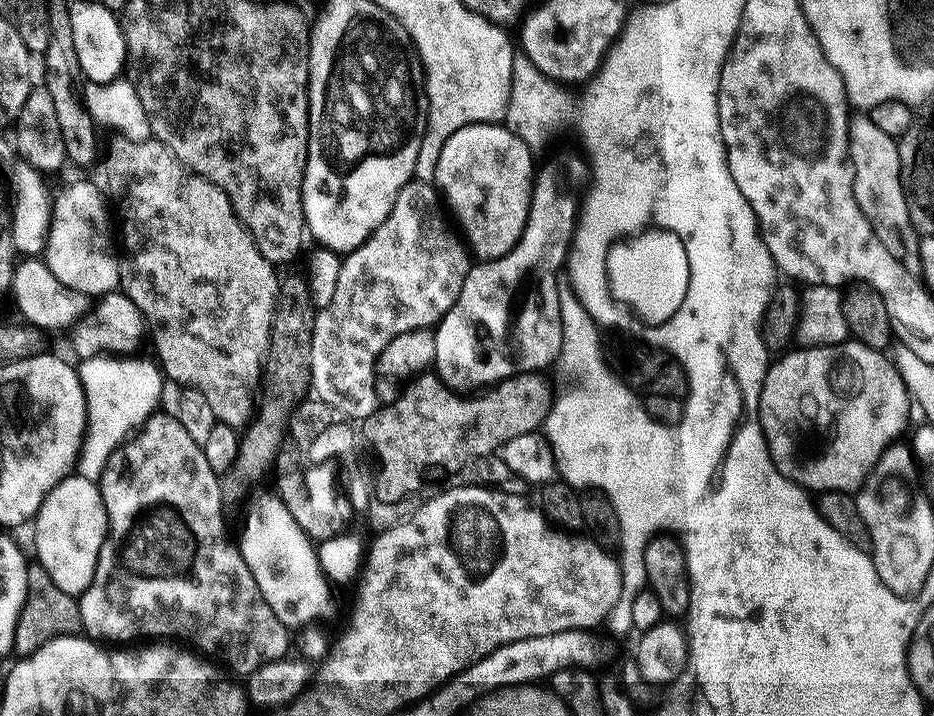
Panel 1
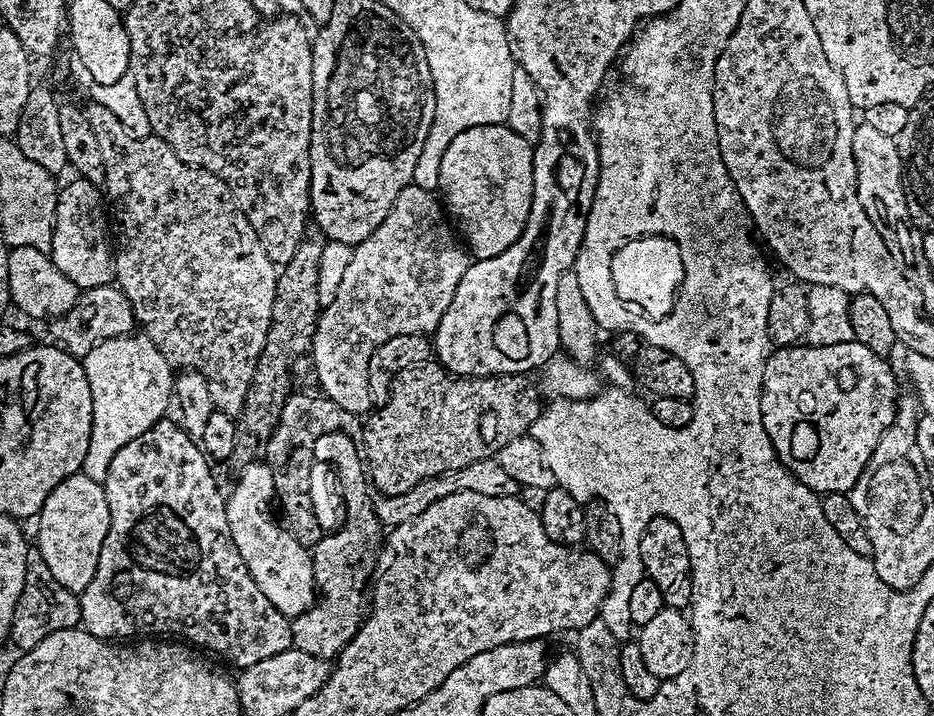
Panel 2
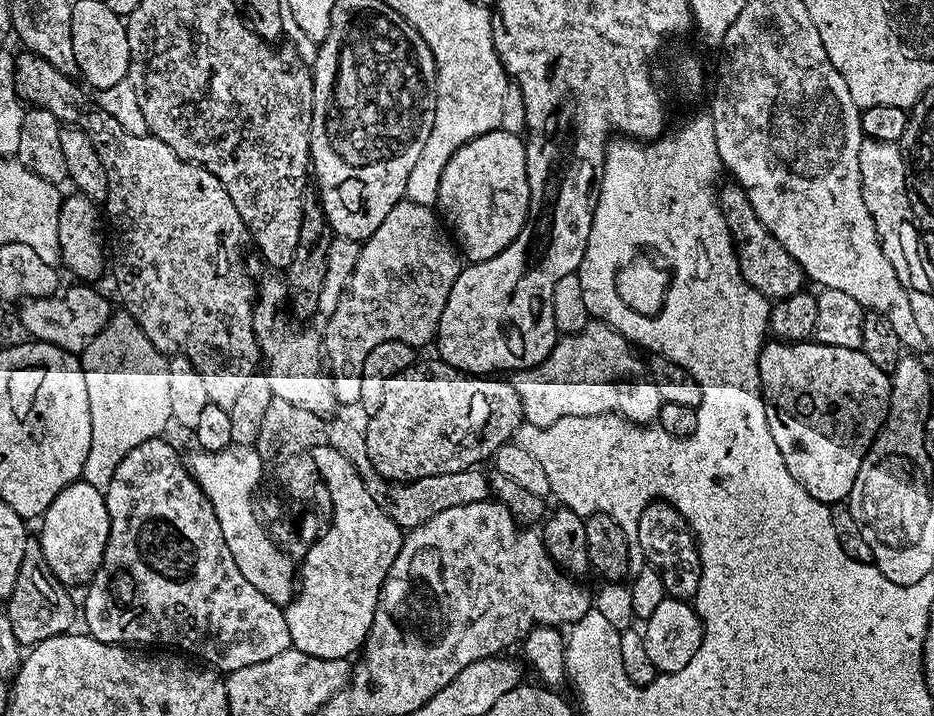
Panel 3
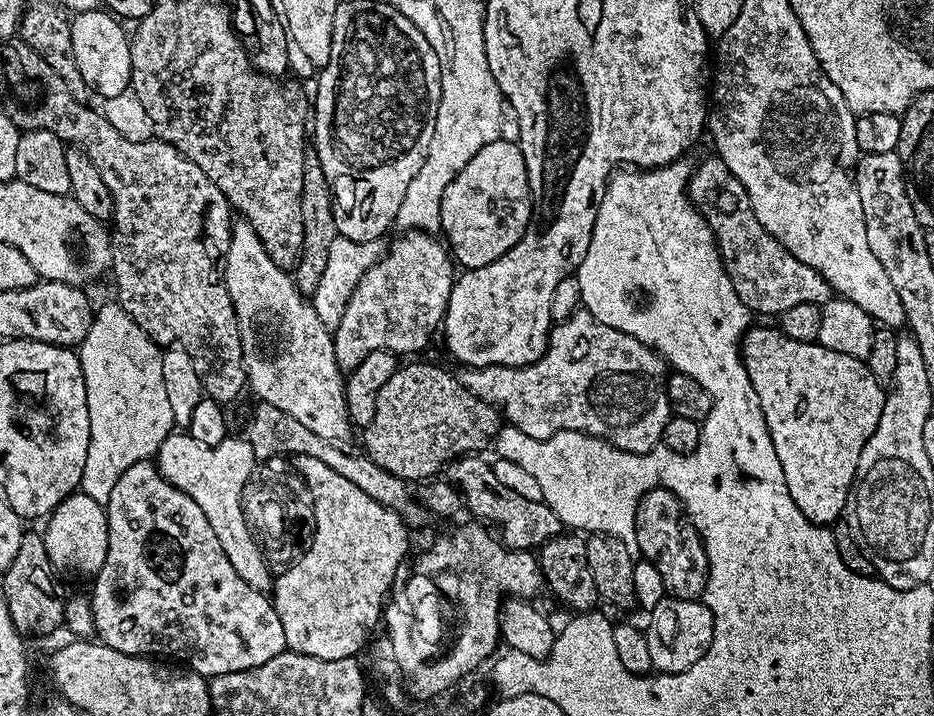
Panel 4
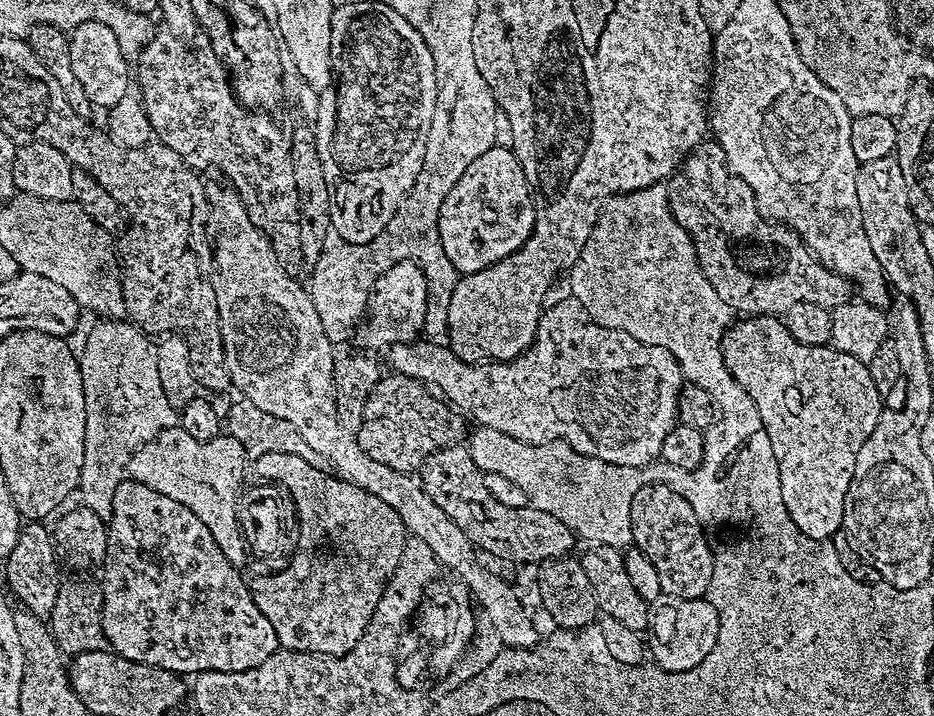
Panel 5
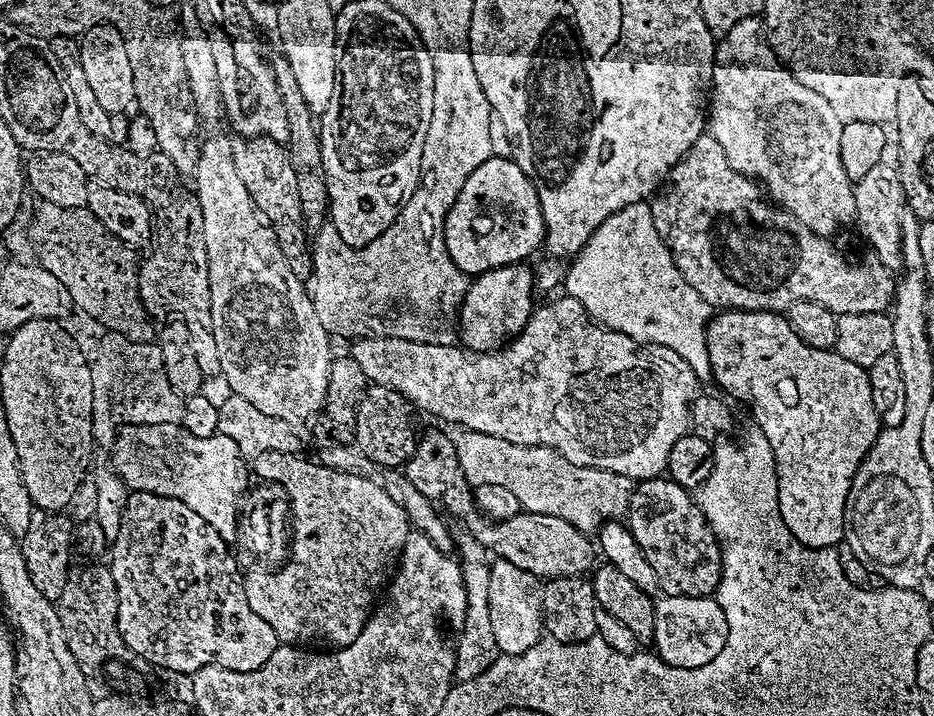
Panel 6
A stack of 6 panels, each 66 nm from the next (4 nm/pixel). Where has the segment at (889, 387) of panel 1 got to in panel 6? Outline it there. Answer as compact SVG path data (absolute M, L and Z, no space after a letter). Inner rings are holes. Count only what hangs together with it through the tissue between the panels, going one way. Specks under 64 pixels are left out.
M724 310L713 315L708 325L708 357L712 363L714 378L725 388L725 390L723 389L725 393L733 392L736 396L752 395L752 404L756 407L757 414L760 415L758 427L766 434L766 438L770 442L770 450L774 454L776 481L778 482L778 506L780 507L780 516L786 522L790 534L794 534L794 538L798 538L798 542L802 542L807 548L836 548L846 536L844 511L846 510L852 479L858 466L874 446L882 427L880 415L876 413L874 406L872 387L866 369L839 356L834 350L812 348L792 328L792 323L788 320L787 315L776 310Z

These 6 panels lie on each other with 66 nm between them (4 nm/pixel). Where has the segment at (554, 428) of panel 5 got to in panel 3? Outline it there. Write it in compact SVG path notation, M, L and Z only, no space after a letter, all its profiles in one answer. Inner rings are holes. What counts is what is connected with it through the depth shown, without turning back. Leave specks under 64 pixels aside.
M589 322L578 333L561 335L542 363L515 373L514 387L522 402L524 420L534 428L550 428L559 420L615 414L634 424L651 425L660 415L660 385L644 373L643 362L632 351L630 341L603 322Z

